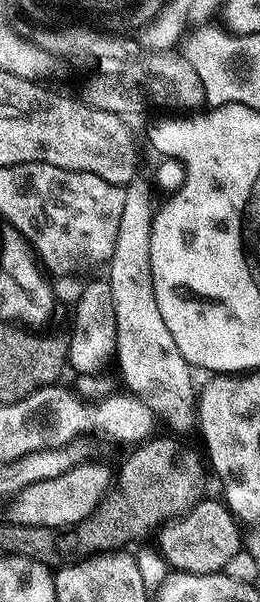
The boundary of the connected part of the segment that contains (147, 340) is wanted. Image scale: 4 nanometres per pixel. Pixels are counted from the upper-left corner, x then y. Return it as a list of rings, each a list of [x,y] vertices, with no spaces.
[[[137,175],[133,178],[133,180],[130,181],[129,185],[125,186],[126,194],[124,195],[124,211],[120,215],[120,231],[118,234],[116,234],[116,247],[112,251],[112,255],[110,256],[110,260],[108,262],[108,268],[110,268],[110,274],[108,274],[108,280],[110,286],[112,287],[112,307],[116,311],[116,366],[118,365],[119,371],[122,372],[123,383],[126,384],[128,388],[130,388],[127,390],[129,390],[129,392],[133,394],[133,396],[139,397],[141,401],[144,402],[144,404],[146,404],[146,406],[148,406],[148,408],[150,408],[150,410],[154,412],[155,418],[162,420],[163,417],[163,419],[166,420],[167,423],[170,424],[171,427],[175,429],[175,430],[171,429],[175,434],[183,435],[182,433],[188,432],[189,429],[193,430],[196,425],[196,385],[194,389],[194,377],[193,377],[193,375],[195,376],[195,374],[192,372],[192,366],[189,365],[189,363],[186,362],[186,360],[184,359],[184,355],[180,355],[180,347],[176,347],[176,339],[172,339],[172,331],[168,331],[168,326],[164,324],[164,319],[160,315],[160,307],[156,307],[156,291],[154,290],[154,280],[152,279],[152,223],[154,222],[154,215],[156,212],[156,201],[154,205],[153,199],[150,198],[150,185],[152,189],[151,180],[149,178],[147,178],[146,180],[143,177],[144,176],[142,175]]]

